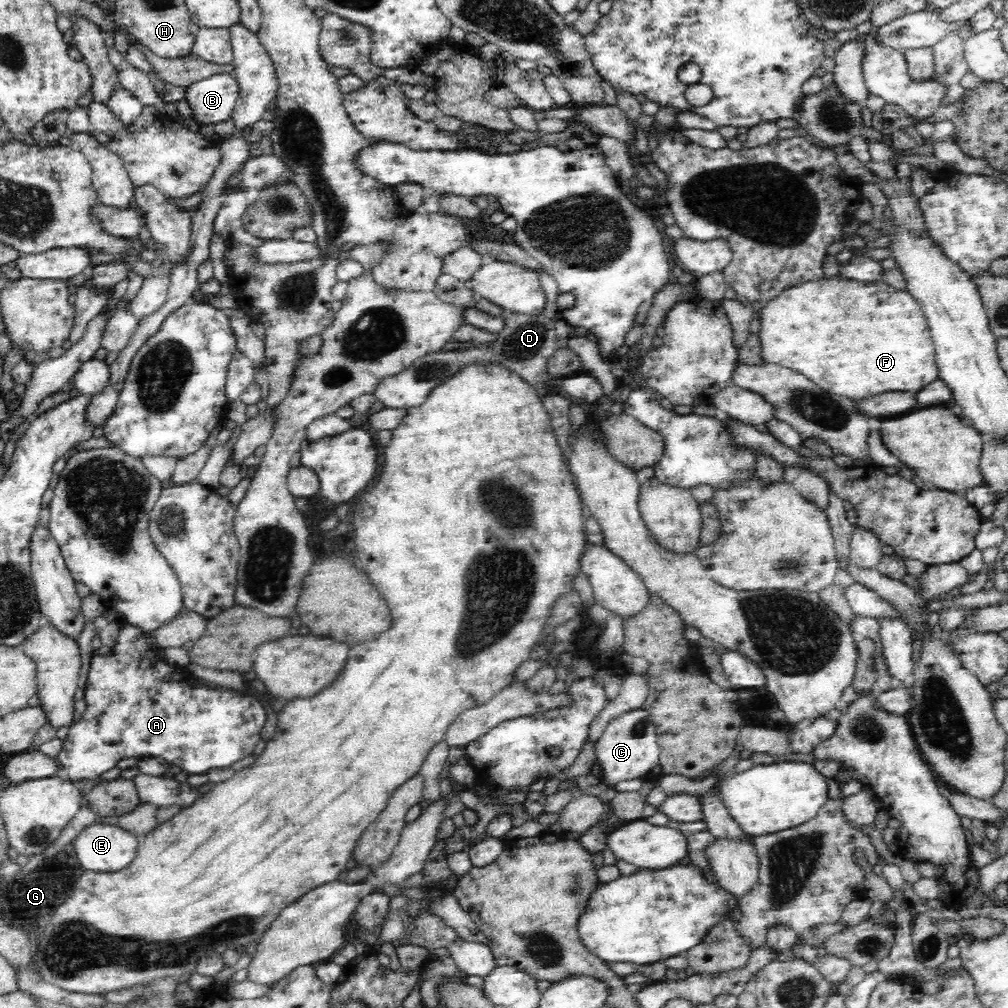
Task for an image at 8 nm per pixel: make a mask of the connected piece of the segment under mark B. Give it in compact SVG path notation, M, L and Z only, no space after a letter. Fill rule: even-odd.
M216 74L208 80L193 82L185 90L192 117L206 131L232 117L238 95L239 86L234 74Z

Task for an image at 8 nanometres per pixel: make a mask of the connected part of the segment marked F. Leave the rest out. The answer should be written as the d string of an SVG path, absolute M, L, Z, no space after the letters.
M837 276L786 287L761 308L758 318L761 330L757 335L764 362L794 368L836 396L861 399L892 390L922 390L938 380L931 333L918 301L908 291L892 290L881 278L860 284L844 282Z

